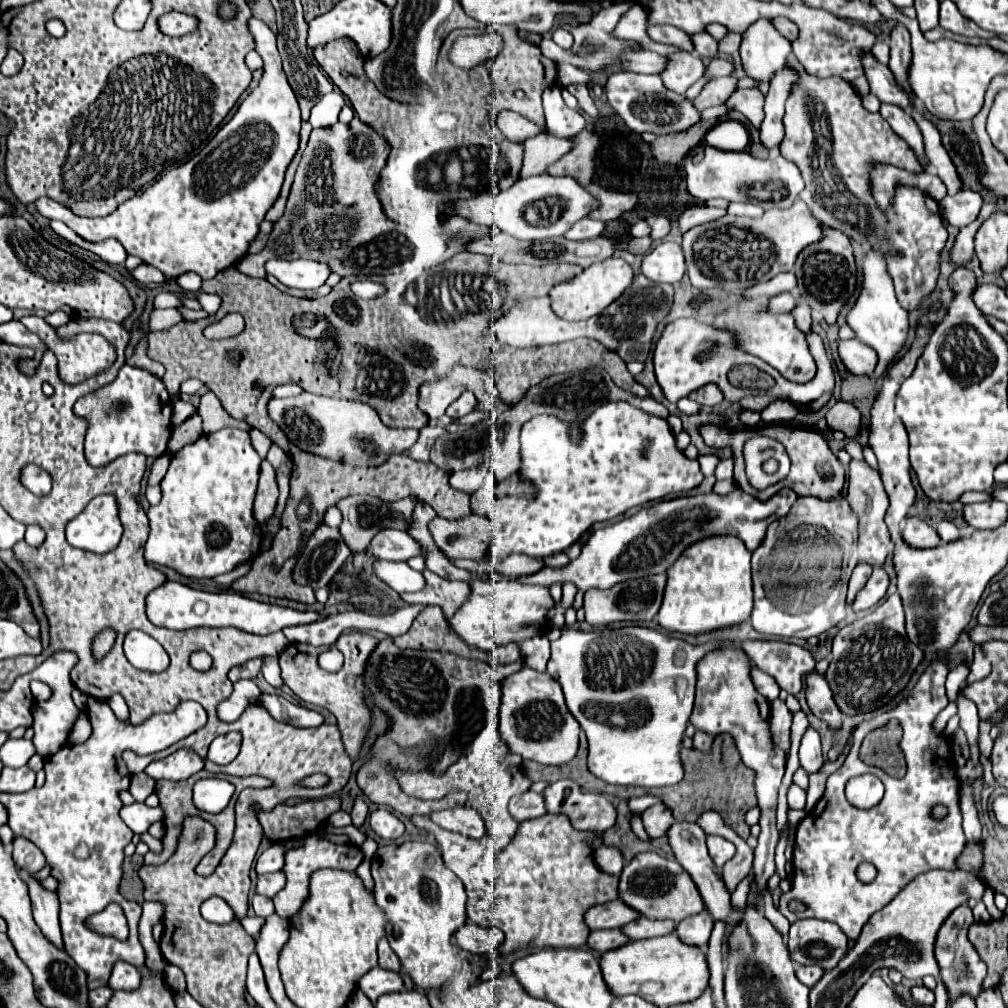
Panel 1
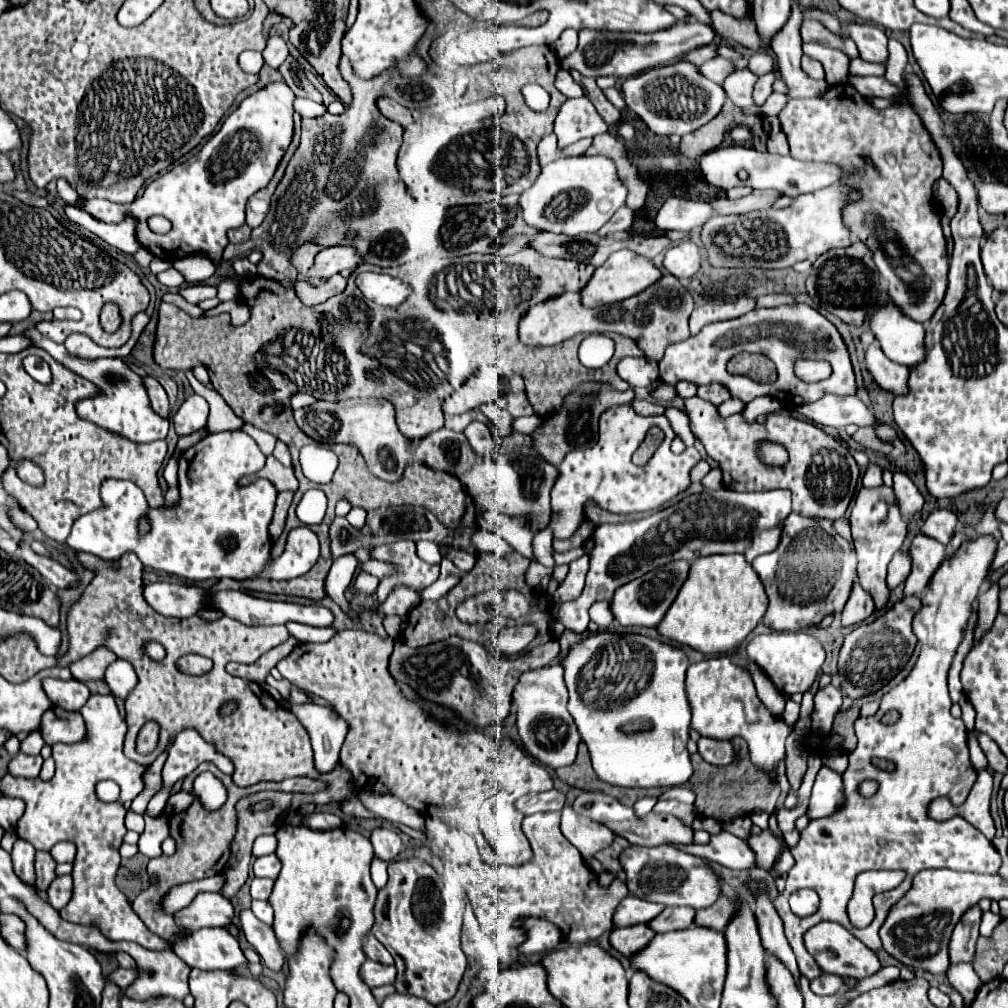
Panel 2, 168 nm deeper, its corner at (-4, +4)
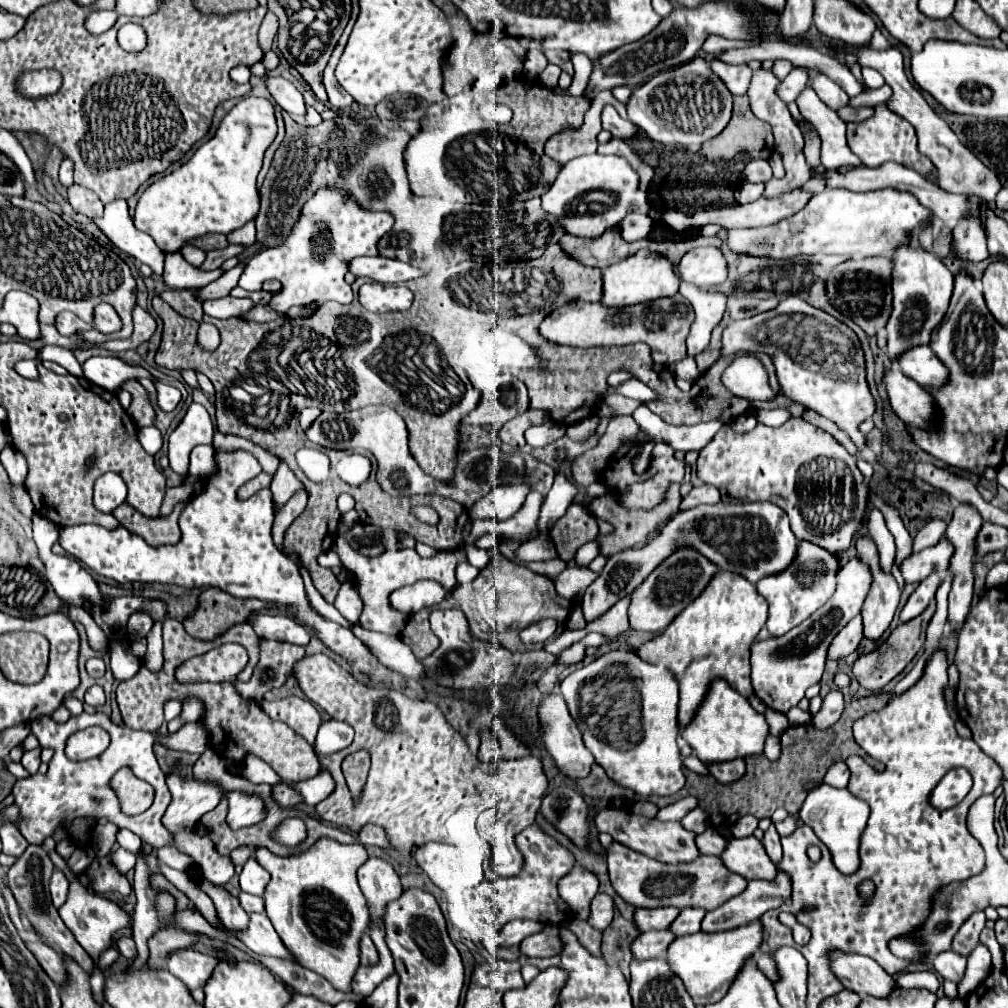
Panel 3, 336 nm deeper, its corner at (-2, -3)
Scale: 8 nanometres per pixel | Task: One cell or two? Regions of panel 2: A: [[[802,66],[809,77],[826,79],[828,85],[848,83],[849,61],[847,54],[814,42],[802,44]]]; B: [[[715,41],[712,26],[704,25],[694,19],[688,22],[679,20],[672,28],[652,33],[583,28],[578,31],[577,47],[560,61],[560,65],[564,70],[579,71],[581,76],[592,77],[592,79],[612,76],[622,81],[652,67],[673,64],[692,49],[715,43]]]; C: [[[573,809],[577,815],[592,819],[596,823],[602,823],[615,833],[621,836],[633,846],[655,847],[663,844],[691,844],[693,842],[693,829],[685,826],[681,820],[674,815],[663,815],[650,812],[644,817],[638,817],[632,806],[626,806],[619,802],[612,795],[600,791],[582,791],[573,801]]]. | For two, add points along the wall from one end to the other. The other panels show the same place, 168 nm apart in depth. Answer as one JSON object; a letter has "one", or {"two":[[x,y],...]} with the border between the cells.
{"A":{"two":[[804,56],[808,55],[815,58],[823,66],[824,77]]},"B":"one","C":"one"}

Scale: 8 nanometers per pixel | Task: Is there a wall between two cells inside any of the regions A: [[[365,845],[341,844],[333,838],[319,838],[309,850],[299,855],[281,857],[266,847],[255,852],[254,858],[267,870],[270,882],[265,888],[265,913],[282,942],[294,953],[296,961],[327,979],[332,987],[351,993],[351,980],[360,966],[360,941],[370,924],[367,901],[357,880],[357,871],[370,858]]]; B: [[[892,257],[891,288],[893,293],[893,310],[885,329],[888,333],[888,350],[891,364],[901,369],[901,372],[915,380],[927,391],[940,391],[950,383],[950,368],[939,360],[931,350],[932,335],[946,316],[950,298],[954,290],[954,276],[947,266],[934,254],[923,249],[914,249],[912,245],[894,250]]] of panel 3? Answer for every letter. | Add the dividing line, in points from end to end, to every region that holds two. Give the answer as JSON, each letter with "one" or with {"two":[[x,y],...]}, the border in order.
{"A":"one","B":{"two":[[929,346],[911,348],[900,357],[897,365]]}}

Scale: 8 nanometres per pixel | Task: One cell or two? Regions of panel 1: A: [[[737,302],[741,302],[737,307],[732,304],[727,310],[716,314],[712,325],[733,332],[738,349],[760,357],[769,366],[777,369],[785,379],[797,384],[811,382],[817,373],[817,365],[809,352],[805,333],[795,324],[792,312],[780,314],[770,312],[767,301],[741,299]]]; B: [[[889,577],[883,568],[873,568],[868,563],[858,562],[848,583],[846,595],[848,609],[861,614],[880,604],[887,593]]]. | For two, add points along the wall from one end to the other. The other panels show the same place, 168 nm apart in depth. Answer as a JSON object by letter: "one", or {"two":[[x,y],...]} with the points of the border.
{"A":"one","B":{"two":[[873,568],[864,586],[856,594],[850,609]]}}

